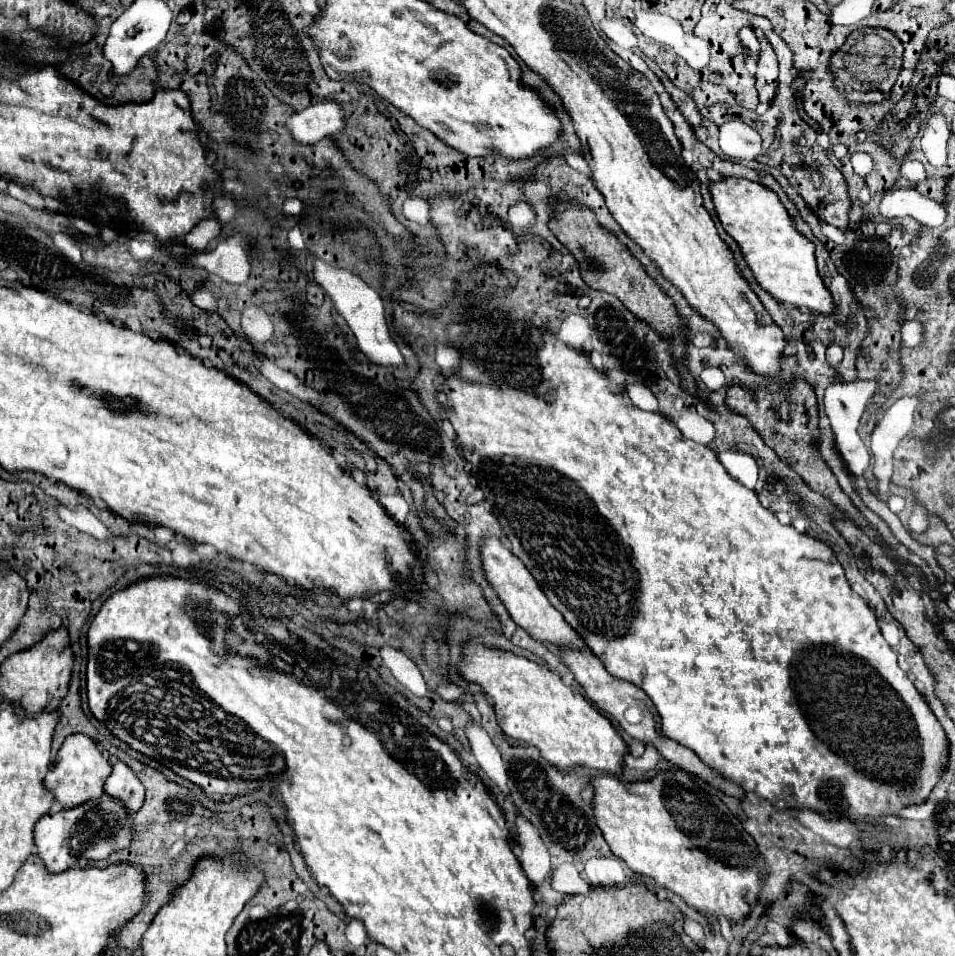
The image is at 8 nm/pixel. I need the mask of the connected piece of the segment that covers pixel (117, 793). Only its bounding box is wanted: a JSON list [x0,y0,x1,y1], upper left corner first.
[104,761,144,815]

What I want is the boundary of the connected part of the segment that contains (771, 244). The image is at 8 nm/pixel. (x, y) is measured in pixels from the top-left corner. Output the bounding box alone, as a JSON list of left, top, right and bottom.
[710,177,832,311]

